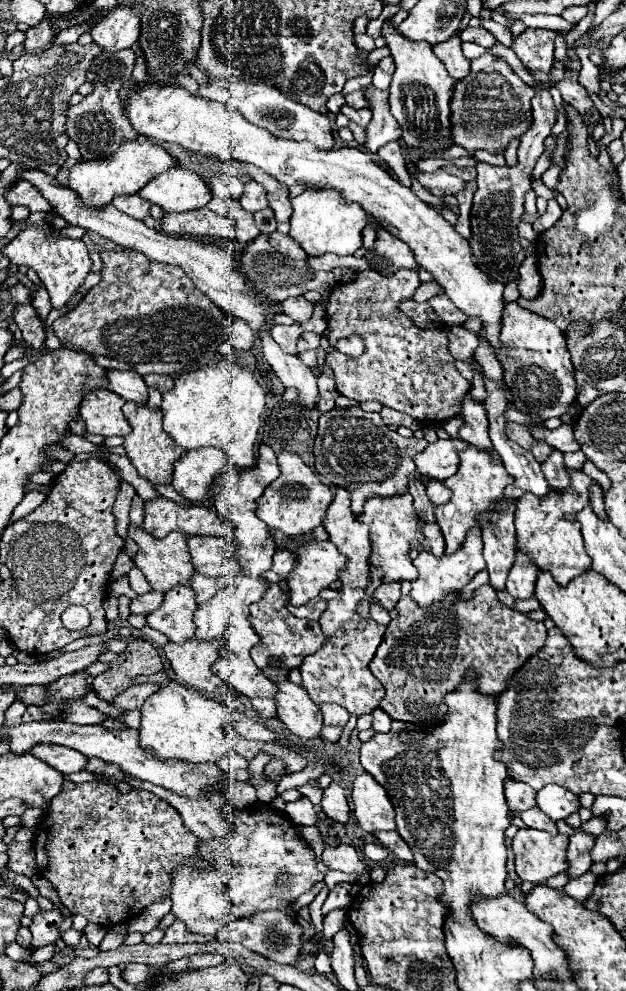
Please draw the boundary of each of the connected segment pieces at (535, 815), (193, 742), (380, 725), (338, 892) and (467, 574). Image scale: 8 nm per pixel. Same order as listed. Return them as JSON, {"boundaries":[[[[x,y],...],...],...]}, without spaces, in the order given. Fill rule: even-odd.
{"boundaries":[[[[536,806],[530,808],[530,810],[526,810],[526,812],[518,812],[518,818],[522,818],[526,826],[532,826],[532,828],[538,828],[538,830],[546,830],[546,832],[550,832],[550,834],[558,832],[554,820],[550,820],[550,818],[548,818],[540,808],[536,808]]],[[[176,680],[160,682],[158,692],[144,700],[140,714],[140,744],[142,748],[152,748],[158,758],[176,758],[186,762],[216,762],[226,756],[230,746],[226,746],[224,724],[230,720],[230,708],[198,694],[192,688],[178,684]]],[[[376,708],[376,710],[372,712],[372,716],[374,716],[372,728],[374,728],[376,732],[388,732],[388,730],[390,730],[390,722],[392,722],[392,718],[386,716],[386,712],[382,712],[382,708]]],[[[336,886],[334,890],[330,890],[324,906],[322,906],[322,916],[326,916],[330,910],[338,908],[338,906],[348,906],[350,904],[350,892],[344,886]]],[[[478,528],[470,530],[468,536],[466,536],[466,542],[462,544],[462,548],[458,552],[454,552],[452,556],[434,558],[430,552],[420,552],[418,558],[414,560],[414,566],[418,568],[418,578],[412,582],[410,596],[420,608],[428,608],[432,604],[440,604],[442,598],[448,596],[448,594],[460,594],[460,590],[474,578],[474,574],[486,568],[484,558],[482,558],[480,530]]]]}

